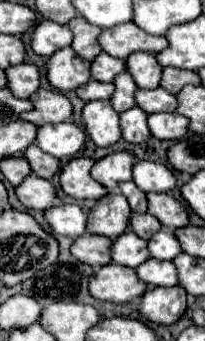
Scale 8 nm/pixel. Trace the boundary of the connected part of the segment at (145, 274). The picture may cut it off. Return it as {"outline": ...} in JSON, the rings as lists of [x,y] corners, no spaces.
{"outline":[[[148,258],[148,262],[136,268],[136,274],[148,286],[174,286],[174,284],[162,284],[162,282],[178,282],[178,272],[174,262],[164,262],[156,258]]]}

